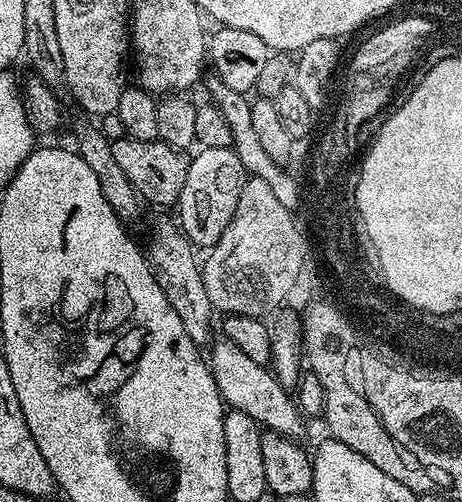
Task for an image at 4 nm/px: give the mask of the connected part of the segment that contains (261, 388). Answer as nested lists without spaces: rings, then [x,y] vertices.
[[[223,337],[217,338],[211,344],[212,359],[210,355],[210,366],[212,376],[220,390],[220,398],[231,410],[246,413],[246,417],[254,417],[261,428],[276,431],[285,435],[287,439],[299,440],[304,431],[306,416],[300,410],[299,402],[292,399],[289,390],[276,380],[275,375],[265,364],[254,361],[234,345],[234,341]]]

